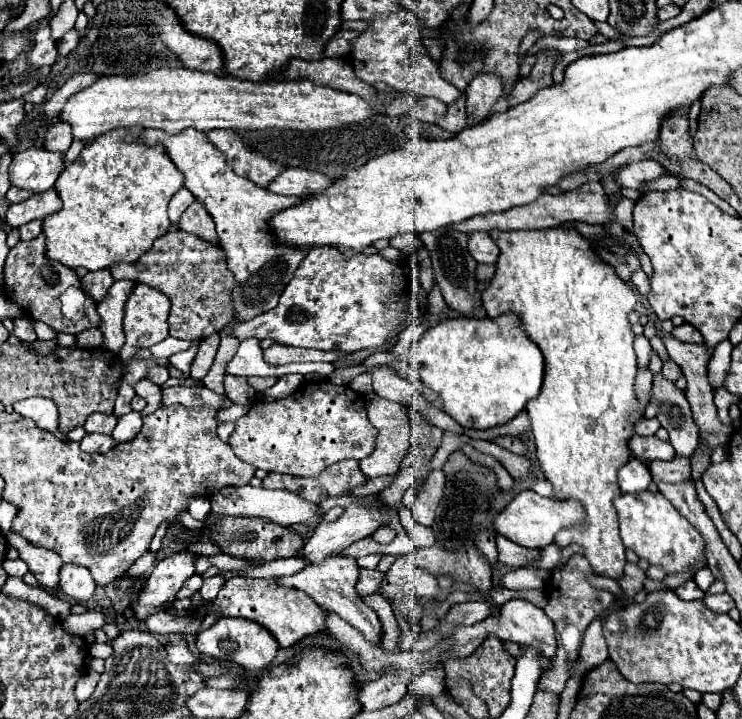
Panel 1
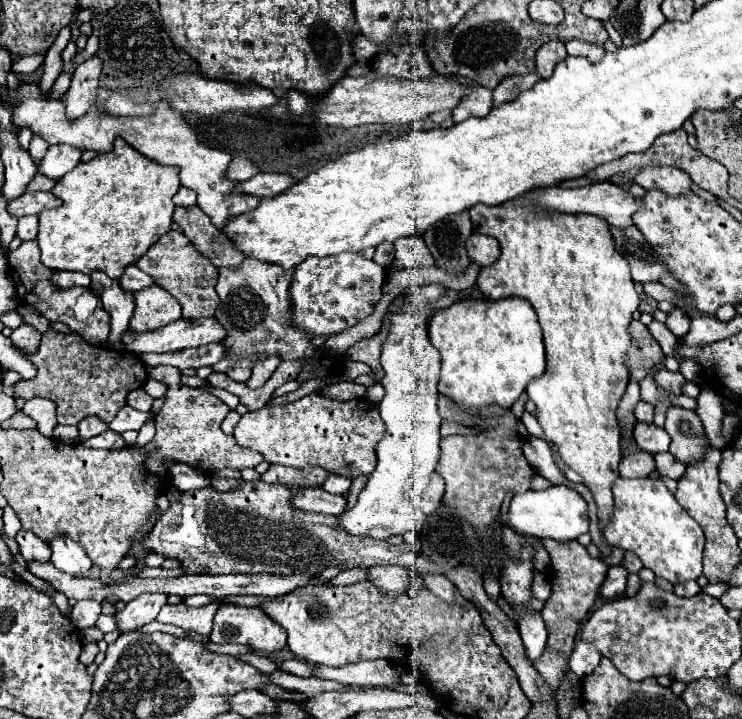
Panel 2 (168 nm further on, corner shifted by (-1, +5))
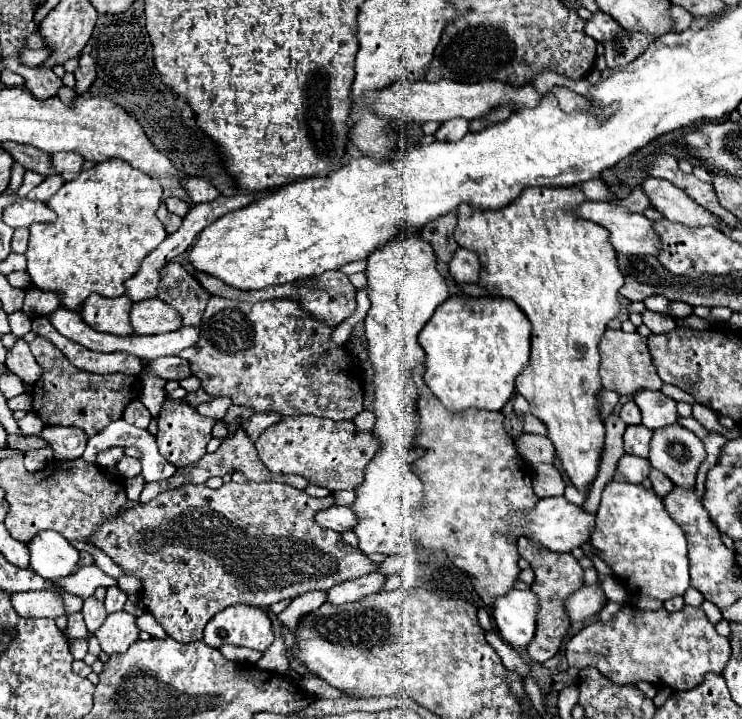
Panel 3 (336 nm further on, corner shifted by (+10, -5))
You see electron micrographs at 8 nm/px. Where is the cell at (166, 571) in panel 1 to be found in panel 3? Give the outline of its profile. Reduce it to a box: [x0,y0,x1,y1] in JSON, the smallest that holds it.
[95,612,139,654]

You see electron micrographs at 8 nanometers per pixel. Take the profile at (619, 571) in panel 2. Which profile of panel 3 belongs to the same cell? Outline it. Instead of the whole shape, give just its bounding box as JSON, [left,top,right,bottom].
[565,586,605,622]

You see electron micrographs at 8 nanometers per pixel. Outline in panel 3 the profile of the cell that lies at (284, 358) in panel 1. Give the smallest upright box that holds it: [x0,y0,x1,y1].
[197,398,231,422]

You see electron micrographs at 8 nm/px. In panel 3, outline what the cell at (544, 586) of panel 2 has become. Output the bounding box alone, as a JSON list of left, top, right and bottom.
[491,588,537,650]

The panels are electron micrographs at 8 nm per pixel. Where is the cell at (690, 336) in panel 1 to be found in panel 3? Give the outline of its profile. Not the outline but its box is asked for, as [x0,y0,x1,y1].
[641,310,677,334]

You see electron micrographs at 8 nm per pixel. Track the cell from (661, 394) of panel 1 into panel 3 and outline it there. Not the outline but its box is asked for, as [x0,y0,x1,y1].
[649,424,707,488]

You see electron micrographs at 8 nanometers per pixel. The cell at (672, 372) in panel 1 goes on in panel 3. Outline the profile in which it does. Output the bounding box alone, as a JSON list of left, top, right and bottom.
[633,390,679,430]

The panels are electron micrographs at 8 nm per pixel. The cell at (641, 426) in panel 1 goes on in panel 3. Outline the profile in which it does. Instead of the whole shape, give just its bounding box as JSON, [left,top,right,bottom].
[619,400,641,424]

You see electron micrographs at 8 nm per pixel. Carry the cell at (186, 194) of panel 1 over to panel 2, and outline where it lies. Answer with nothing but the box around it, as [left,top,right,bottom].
[174,186,196,206]

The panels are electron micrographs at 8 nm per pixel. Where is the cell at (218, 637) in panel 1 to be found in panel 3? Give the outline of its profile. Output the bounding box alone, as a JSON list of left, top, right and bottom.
[205,604,273,650]

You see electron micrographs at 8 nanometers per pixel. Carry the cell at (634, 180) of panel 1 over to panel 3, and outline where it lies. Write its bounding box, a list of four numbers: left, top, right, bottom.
[643,176,721,226]

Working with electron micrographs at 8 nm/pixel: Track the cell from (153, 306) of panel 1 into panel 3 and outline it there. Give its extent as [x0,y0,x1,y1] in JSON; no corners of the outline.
[131,298,181,334]

